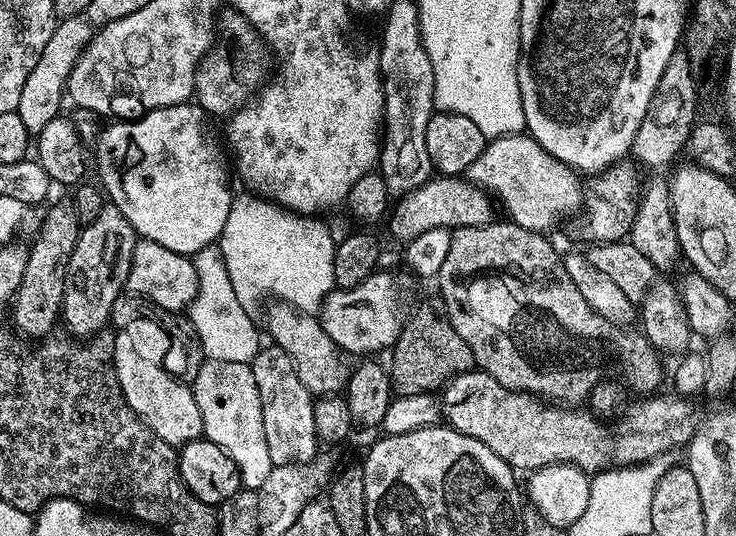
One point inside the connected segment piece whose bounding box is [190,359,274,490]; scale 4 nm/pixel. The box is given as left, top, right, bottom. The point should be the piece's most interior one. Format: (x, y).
(231, 411)

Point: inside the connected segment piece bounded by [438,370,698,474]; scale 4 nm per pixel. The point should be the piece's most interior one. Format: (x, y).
(524, 431)

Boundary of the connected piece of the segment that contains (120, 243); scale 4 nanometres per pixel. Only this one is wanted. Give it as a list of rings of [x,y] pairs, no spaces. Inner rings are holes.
[[[111,202],[105,203],[102,214],[98,214],[94,222],[81,227],[74,254],[70,254],[60,307],[62,324],[76,335],[73,337],[92,338],[109,327],[114,298],[118,298],[125,291],[128,283],[130,262],[137,239],[138,235],[130,222],[126,222],[126,218]]]

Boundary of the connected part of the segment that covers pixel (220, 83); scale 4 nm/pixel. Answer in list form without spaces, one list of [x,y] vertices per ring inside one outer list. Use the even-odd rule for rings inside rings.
[[[221,11],[218,16],[218,35],[212,51],[207,52],[197,66],[195,103],[203,107],[209,117],[231,117],[232,113],[240,111],[265,87],[271,68],[273,71],[274,57],[258,29],[240,12]]]

